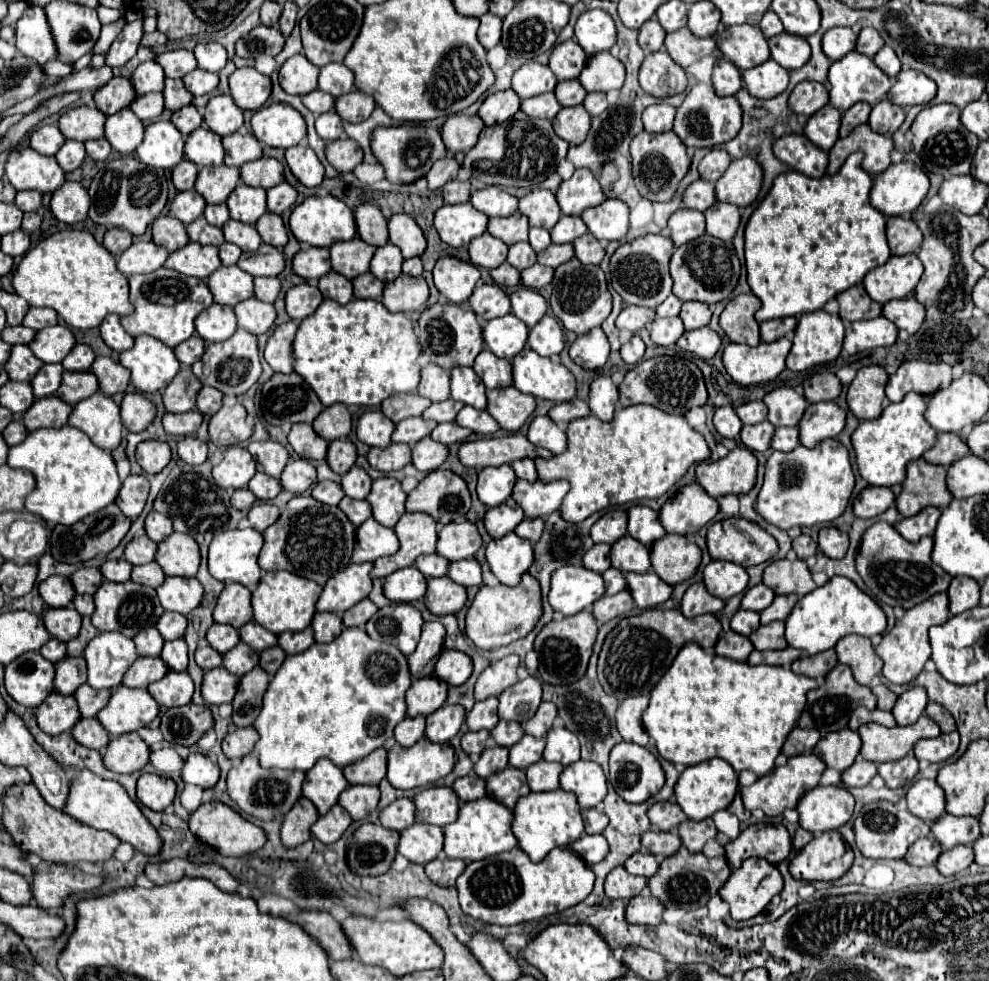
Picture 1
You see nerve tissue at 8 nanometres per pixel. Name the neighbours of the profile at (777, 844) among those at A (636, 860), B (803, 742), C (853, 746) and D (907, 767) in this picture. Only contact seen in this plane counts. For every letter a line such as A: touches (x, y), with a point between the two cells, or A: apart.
A: apart
B: apart
C: apart
D: apart

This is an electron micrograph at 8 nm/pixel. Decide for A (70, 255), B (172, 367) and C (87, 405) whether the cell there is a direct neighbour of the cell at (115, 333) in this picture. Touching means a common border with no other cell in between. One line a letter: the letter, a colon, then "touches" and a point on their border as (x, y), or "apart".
A: touches (107, 315)
B: touches (128, 348)
C: apart

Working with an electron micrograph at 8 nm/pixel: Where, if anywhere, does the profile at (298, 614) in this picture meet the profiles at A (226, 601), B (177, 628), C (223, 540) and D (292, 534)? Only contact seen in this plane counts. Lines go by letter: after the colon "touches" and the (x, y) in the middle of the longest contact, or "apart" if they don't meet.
A: touches (251, 605)
B: apart
C: touches (258, 582)
D: touches (295, 574)

